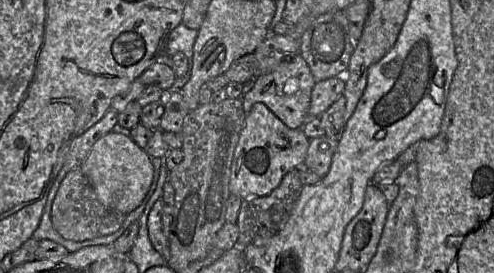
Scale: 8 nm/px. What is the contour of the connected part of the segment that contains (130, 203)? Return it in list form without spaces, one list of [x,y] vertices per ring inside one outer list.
[[[110,131],[92,146],[80,170],[93,187],[98,200],[107,209],[128,215],[146,197],[153,182],[151,157],[130,136]]]

